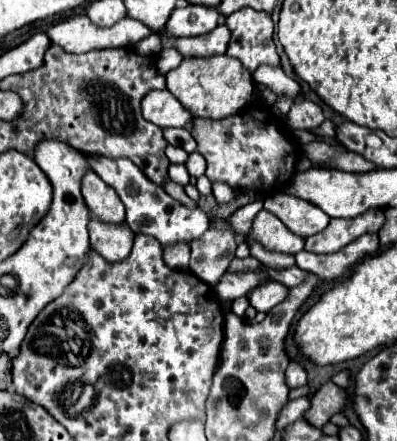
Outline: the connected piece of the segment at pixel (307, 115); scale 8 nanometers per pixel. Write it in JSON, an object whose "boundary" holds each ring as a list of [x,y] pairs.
{"boundary":[[[304,99],[304,101],[296,101],[288,113],[288,127],[290,129],[302,129],[302,131],[314,131],[322,121],[324,121],[324,113],[320,109],[320,105]]]}

